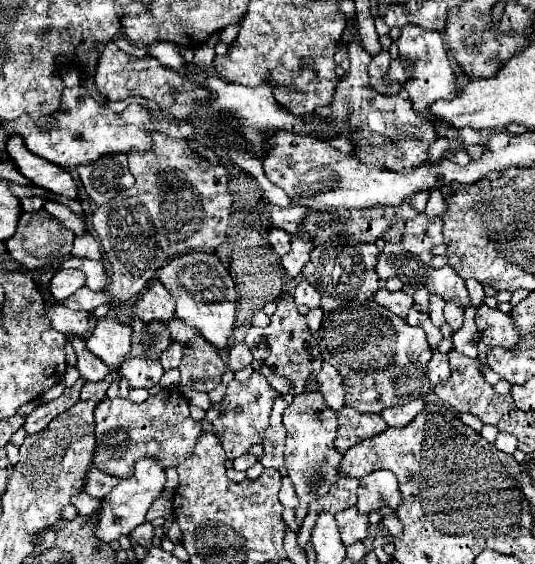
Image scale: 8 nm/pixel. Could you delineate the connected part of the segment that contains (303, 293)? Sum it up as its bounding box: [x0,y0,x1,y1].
[295,282,321,308]

